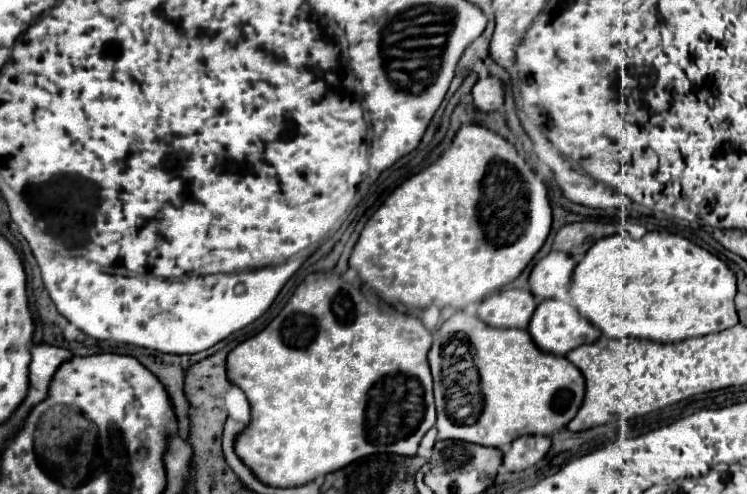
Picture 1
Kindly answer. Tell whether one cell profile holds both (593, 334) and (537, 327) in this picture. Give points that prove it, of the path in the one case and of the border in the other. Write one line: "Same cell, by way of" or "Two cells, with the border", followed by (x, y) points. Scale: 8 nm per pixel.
Same cell, by way of (566, 337), (552, 335), (539, 336)

